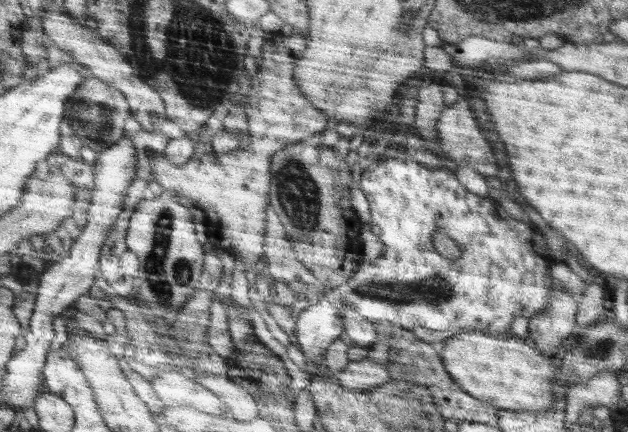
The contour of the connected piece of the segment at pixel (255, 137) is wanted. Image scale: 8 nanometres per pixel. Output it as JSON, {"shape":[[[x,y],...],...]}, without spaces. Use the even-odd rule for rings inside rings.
{"shape":[[[287,30],[285,37],[280,39],[265,40],[258,61],[258,75],[254,77],[258,85],[253,87],[250,101],[243,101],[244,112],[250,123],[250,145],[246,150],[238,149],[221,155],[199,155],[184,165],[174,164],[166,154],[152,157],[156,181],[163,186],[164,192],[195,204],[205,213],[208,222],[220,225],[213,240],[218,247],[230,251],[235,261],[241,262],[246,271],[250,267],[262,269],[263,266],[266,204],[269,203],[270,162],[273,154],[324,131],[326,127],[326,113],[316,109],[300,93],[294,81],[294,65],[306,49],[306,43],[306,37],[295,30]]]}

